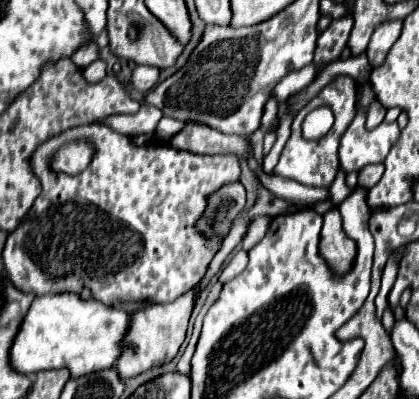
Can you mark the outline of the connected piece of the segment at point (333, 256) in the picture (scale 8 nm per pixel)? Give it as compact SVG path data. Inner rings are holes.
M337 206L325 212L323 218L325 222L323 222L321 242L319 242L321 256L325 258L325 262L335 274L345 276L355 264L357 244L351 238L347 238L347 234L343 232L342 217Z

